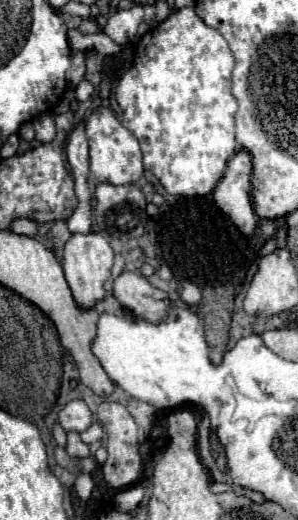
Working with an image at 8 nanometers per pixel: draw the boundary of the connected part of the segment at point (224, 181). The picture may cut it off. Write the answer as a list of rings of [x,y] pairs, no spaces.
[[[238,151],[228,161],[228,169],[214,189],[214,203],[234,221],[234,225],[245,236],[252,236],[256,230],[258,217],[250,199],[250,175],[252,157],[248,151]]]

